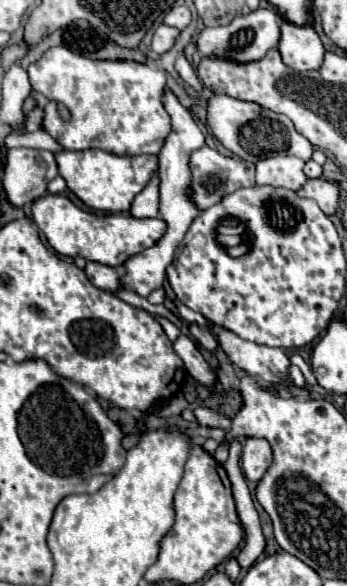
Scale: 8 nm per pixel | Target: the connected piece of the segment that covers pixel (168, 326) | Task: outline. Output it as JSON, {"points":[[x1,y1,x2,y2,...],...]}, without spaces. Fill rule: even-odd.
{"points":[[153,316,161,326,163,326,163,330,165,330,165,334,169,338,171,342,174,342,177,339,177,336,181,334,181,330,173,324,173,322,169,322,167,318,163,318,163,316]]}

